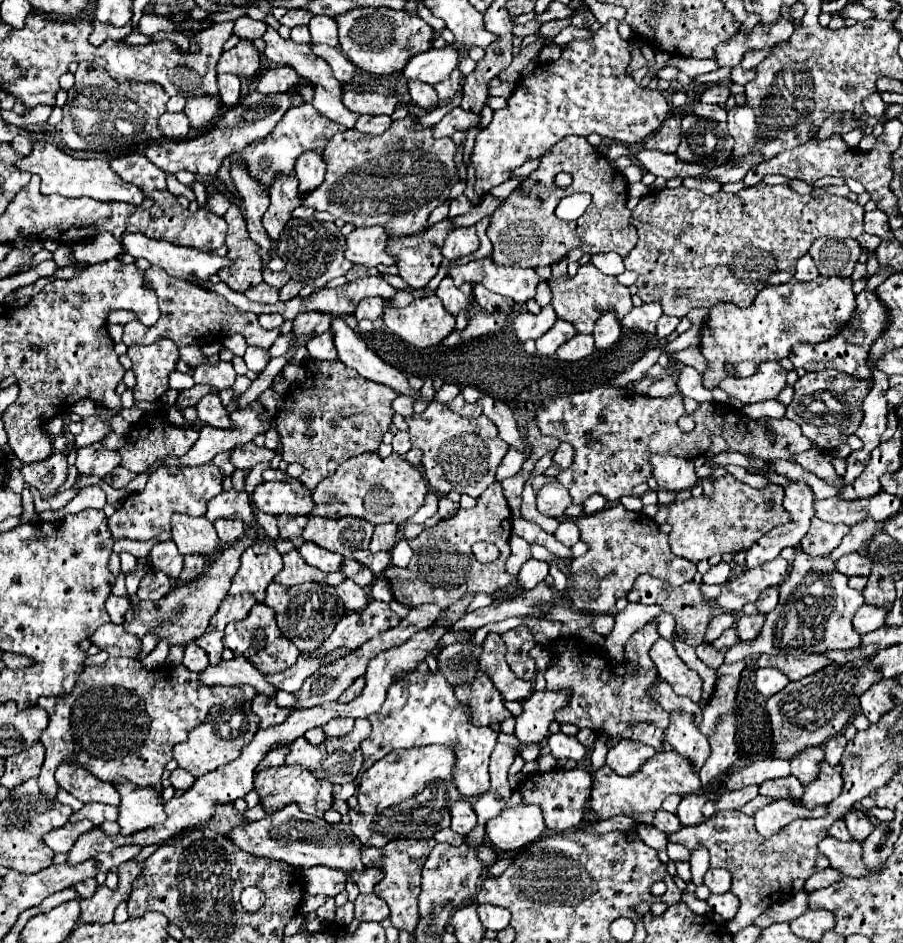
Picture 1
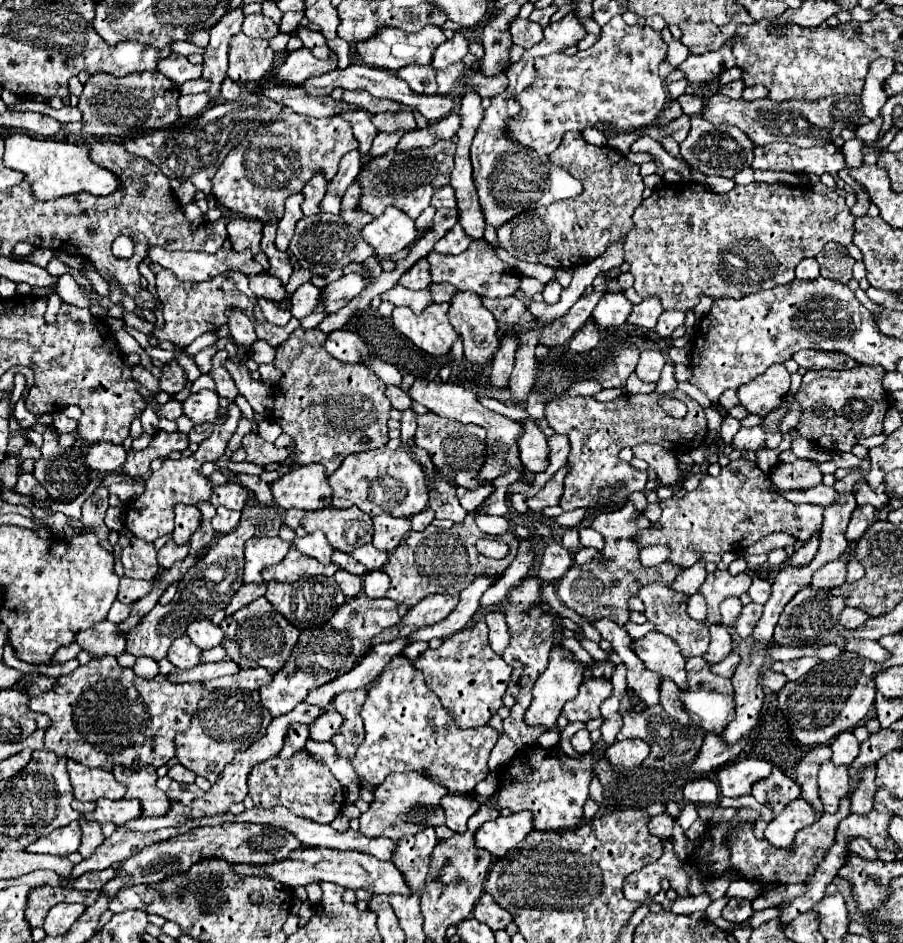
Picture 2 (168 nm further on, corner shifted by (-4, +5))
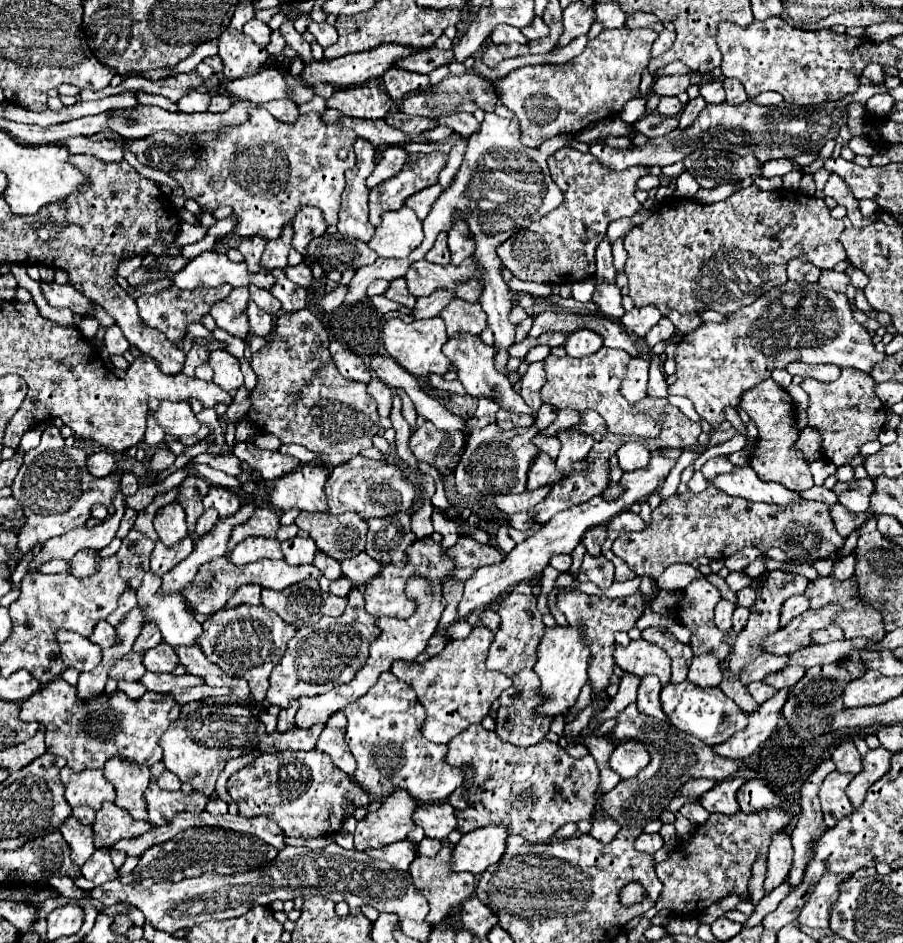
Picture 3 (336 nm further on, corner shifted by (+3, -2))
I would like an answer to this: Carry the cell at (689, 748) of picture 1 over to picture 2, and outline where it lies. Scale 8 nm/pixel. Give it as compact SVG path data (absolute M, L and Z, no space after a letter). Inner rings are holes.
M664 678L660 686L660 704L676 722L690 726L690 716L684 712L684 706L680 704L680 688L668 678Z

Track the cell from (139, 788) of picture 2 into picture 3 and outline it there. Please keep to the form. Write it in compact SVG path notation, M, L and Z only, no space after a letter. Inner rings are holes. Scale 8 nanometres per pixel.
M111 757L103 767L103 775L107 781L113 783L117 791L115 805L129 811L133 819L147 819L143 793L151 777L149 767L139 763L129 763L121 757Z

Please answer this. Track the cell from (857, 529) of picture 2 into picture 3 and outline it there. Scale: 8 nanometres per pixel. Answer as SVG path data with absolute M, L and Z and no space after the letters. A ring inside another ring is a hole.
M837 503L831 507L831 519L833 519L839 535L849 537L853 531L857 531L867 521L867 513L851 513L843 505Z

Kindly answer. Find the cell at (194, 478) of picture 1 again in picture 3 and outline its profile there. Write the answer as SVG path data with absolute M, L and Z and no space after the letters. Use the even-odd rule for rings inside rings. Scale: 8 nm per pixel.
M183 539L181 543L175 543L171 548L167 548L158 540L151 553L151 571L159 577L165 575L169 569L181 563L191 551L193 551L193 539Z

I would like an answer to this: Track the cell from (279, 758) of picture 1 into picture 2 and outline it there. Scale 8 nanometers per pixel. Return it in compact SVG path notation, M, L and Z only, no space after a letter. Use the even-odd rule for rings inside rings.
M294 724L294 726L290 728L286 740L284 740L284 748L282 748L282 752L280 752L280 758L290 758L290 756L294 756L298 750L302 750L304 744L306 744L306 740L308 740L308 732L310 732L310 730L308 730L306 726Z

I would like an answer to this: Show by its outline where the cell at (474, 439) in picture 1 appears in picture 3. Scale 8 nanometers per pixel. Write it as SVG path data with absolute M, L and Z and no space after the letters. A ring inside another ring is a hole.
M425 421L409 439L409 447L413 455L429 465L433 465L439 473L447 475L447 465L455 455L459 455L465 447L461 431L441 431L433 423Z

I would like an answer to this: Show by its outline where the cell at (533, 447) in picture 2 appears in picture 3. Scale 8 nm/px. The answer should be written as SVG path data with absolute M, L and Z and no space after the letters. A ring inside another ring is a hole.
M541 453L531 465L527 483L529 483L529 491L533 491L537 487L545 487L545 483L557 483L561 479L563 479L563 475L561 475L561 471L557 471L555 461L549 455Z

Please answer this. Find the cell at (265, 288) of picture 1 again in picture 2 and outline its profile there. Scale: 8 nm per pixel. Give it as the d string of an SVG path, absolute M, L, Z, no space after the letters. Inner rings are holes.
M260 274L260 276L248 276L248 280L250 280L250 290L260 298L268 298L272 302L280 302L286 298L284 284L274 276Z

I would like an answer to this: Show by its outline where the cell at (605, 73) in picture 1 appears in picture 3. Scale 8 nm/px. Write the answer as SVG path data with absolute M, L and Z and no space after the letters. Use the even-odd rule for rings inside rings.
M603 29L595 39L589 39L581 55L565 65L519 67L495 81L495 93L521 121L521 137L527 147L539 147L555 135L575 135L601 119L617 115L633 99L655 39L653 29Z

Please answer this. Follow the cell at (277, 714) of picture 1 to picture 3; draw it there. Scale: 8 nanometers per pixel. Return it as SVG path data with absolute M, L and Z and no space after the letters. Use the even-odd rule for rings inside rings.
M357 589L347 595L347 609L341 617L323 617L311 627L301 627L287 643L283 659L271 671L267 699L273 705L287 707L291 699L327 693L339 683L349 683L369 657L369 645L377 639L375 617L365 611L365 599Z

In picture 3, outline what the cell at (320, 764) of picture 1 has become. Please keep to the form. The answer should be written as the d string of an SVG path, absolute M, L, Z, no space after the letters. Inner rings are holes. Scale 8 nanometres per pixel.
M341 711L335 713L325 723L325 729L317 739L317 749L327 753L333 759L333 763L337 763L337 767L341 767L341 771L345 771L347 775L353 775L355 759L349 751L349 745L345 743L345 727L347 727L345 715Z

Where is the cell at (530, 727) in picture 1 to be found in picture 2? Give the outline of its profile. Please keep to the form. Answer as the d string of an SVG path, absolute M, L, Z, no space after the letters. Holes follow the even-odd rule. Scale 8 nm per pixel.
M554 646L552 652L550 652L548 668L540 674L540 678L538 678L536 684L534 684L534 690L532 690L534 700L532 700L530 708L526 710L524 722L526 722L528 726L552 728L552 726L556 724L560 712L562 712L562 706L564 706L568 700L576 698L578 686L580 686L582 680L584 680L584 674L582 674L582 672L584 672L584 666L582 666L580 662L576 662L576 658L574 658L568 650L564 650L564 648L560 648L560 646Z

